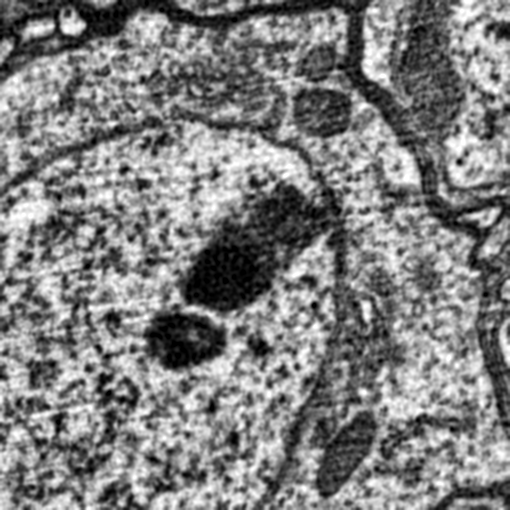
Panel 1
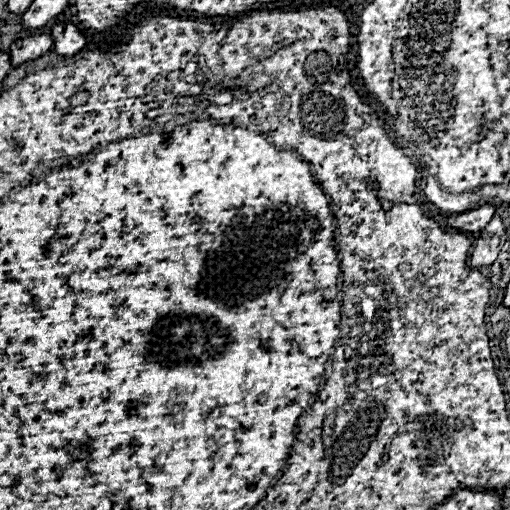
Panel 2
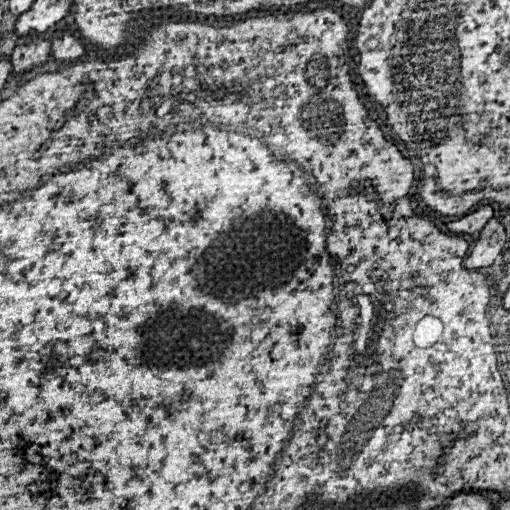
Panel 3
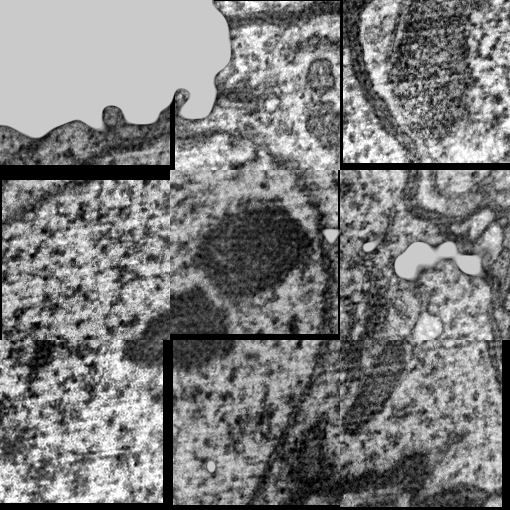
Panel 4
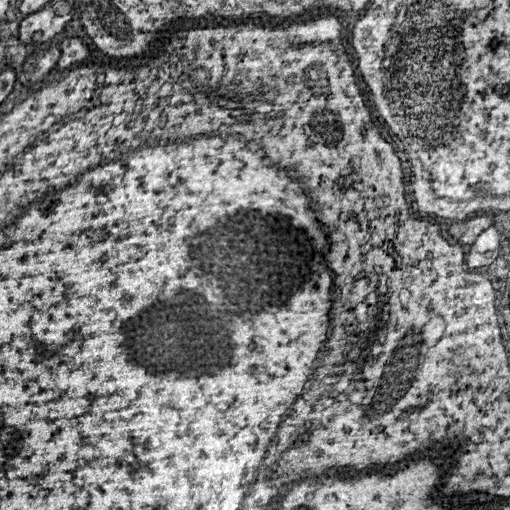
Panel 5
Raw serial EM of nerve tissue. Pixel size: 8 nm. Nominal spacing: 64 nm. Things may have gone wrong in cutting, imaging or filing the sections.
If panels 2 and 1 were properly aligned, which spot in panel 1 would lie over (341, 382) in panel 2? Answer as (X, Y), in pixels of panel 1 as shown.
(334, 384)

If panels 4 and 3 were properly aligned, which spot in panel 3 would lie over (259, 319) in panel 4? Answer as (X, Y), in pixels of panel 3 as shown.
(261, 326)

